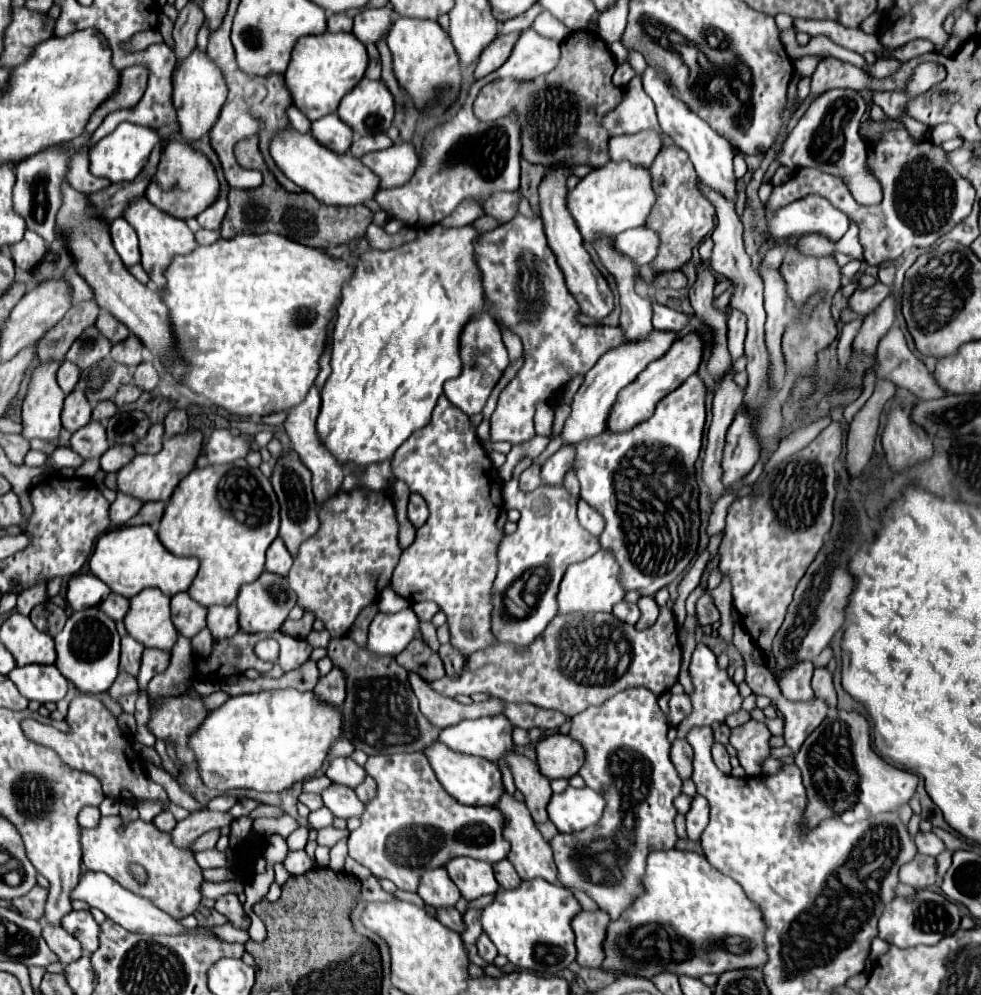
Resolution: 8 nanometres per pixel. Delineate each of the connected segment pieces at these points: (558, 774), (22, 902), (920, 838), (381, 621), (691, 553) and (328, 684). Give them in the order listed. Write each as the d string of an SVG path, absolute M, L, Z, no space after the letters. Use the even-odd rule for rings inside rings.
M550 734L536 744L538 768L548 780L572 778L584 764L584 750L580 742L566 734Z
M34 886L26 896L12 900L12 906L14 906L22 916L38 920L38 918L42 918L42 914L44 914L46 896L48 896L48 890L46 890L46 888Z
M918 832L918 836L914 836L914 844L918 852L926 856L938 856L944 850L944 842L934 832Z
M404 608L396 614L378 612L370 624L368 634L368 650L374 654L400 654L410 640L414 640L420 632L420 620L412 608Z
M690 376L680 388L664 396L652 418L624 434L604 432L584 440L576 448L576 476L580 480L580 498L606 518L606 528L600 536L600 546L612 550L622 568L622 586L638 590L644 596L656 594L660 588L676 580L694 560L700 542L700 488L696 482L696 460L702 448L706 420L706 386L700 376Z
M332 668L326 676L322 676L314 688L314 692L332 706L342 706L346 696L346 680L342 680L342 672Z

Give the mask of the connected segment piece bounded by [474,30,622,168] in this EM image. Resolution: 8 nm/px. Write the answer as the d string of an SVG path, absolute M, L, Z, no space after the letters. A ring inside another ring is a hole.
M572 32L562 42L560 62L554 70L524 84L516 84L512 78L486 84L474 102L474 114L482 122L494 122L510 110L518 110L522 124L522 156L532 164L552 168L554 164L566 162L570 166L590 164L592 168L600 168L610 162L610 136L606 128L602 128L602 116L612 112L622 100L622 88L612 84L614 70L616 62L606 42L596 32Z

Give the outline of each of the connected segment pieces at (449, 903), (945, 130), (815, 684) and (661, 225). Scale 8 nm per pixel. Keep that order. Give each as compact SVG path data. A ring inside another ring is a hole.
M444 868L424 872L418 888L418 896L432 908L454 908L460 900L460 892L456 884L448 878Z
M940 124L934 127L930 133L930 140L936 145L952 139L958 138L959 133L956 128L951 124Z
M814 668L814 676L812 676L812 688L814 694L822 700L828 702L828 706L836 708L836 692L832 686L832 674L828 672L828 668Z
M676 144L674 148L660 150L660 154L650 166L650 174L654 180L654 192L658 200L646 220L646 226L656 230L660 236L658 256L654 258L652 266L658 272L678 270L692 258L692 250L708 236L708 232L712 232L716 212L710 200L706 200L702 192L698 192L698 176L694 172L694 166L690 164L686 152Z

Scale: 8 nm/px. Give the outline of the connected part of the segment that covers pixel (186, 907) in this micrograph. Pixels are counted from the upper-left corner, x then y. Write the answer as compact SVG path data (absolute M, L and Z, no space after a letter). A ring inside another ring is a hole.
M102 816L96 828L82 828L82 860L86 868L108 874L112 880L122 884L122 888L150 898L158 908L178 920L194 914L202 900L200 886L204 882L202 868L198 866L194 852L176 848L174 842L170 842L170 834L154 828L152 822L144 822L138 818L126 826L124 834L118 832L120 824L120 816ZM132 864L140 864L146 870L146 880L142 884L130 874Z

